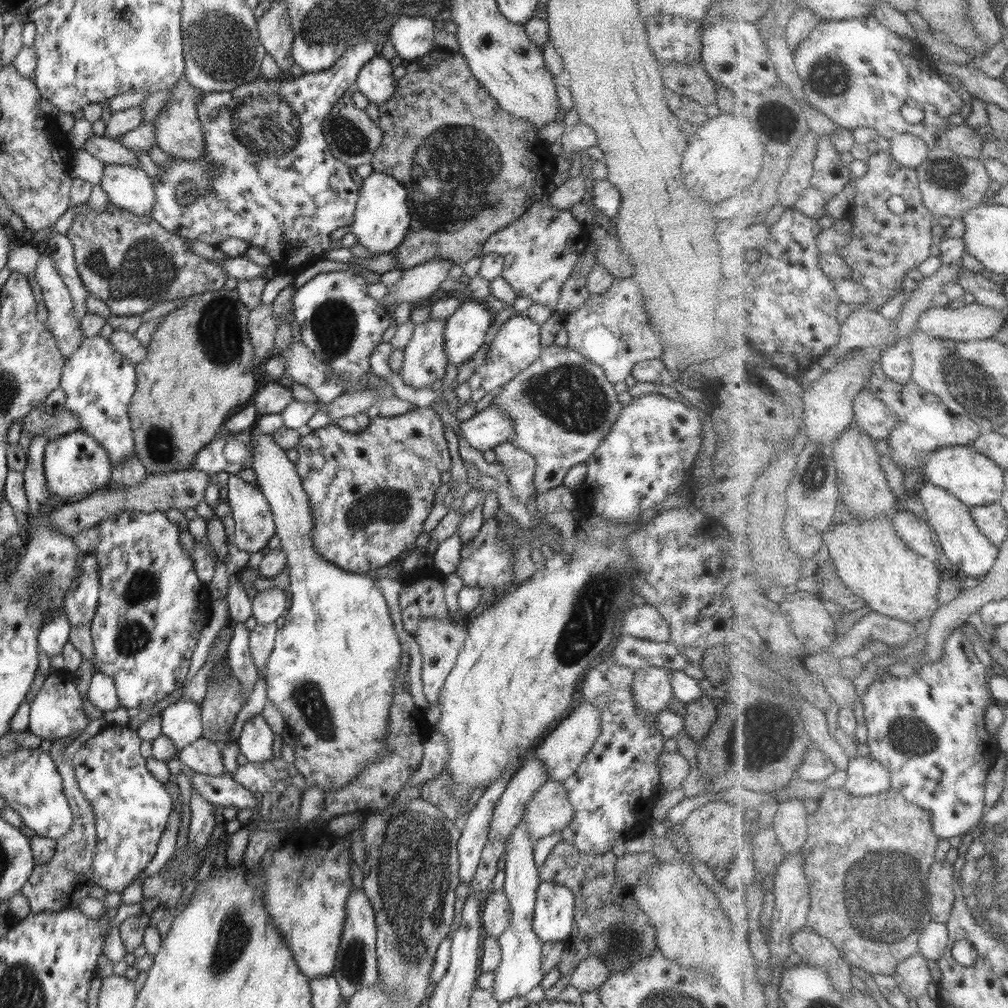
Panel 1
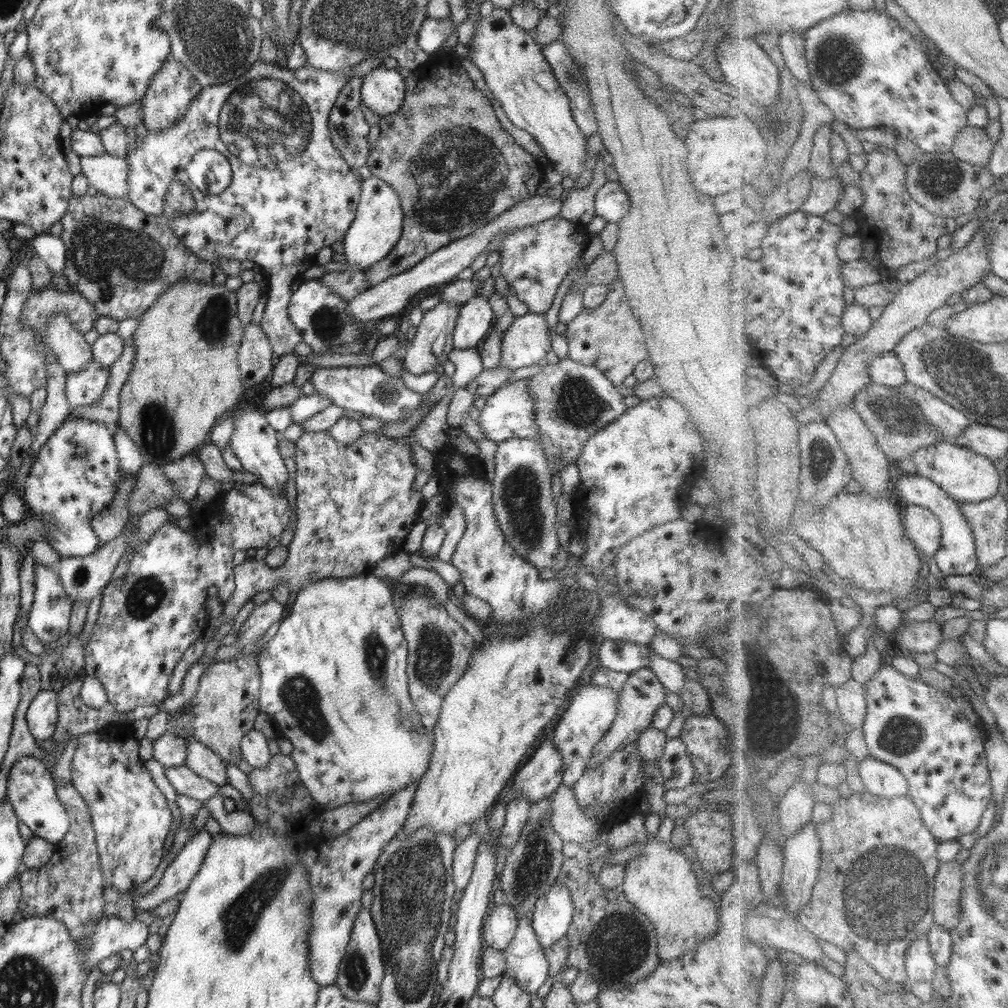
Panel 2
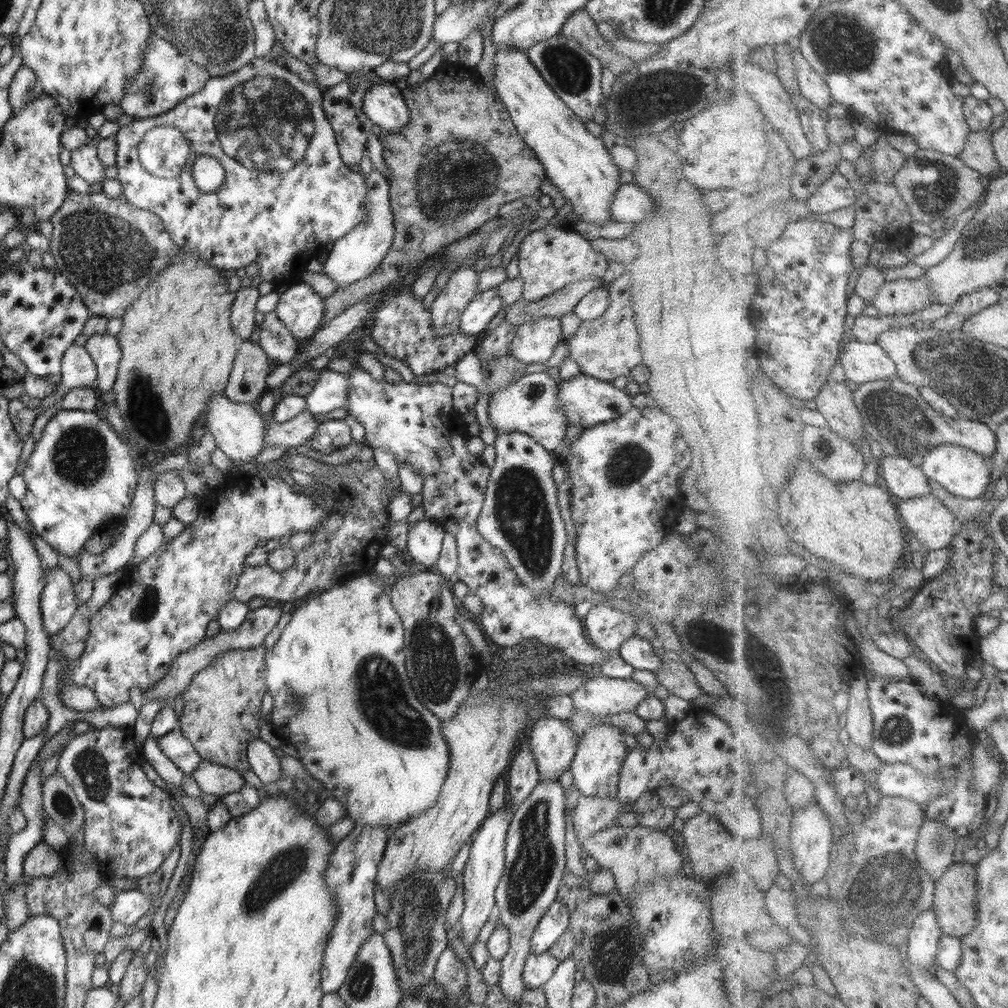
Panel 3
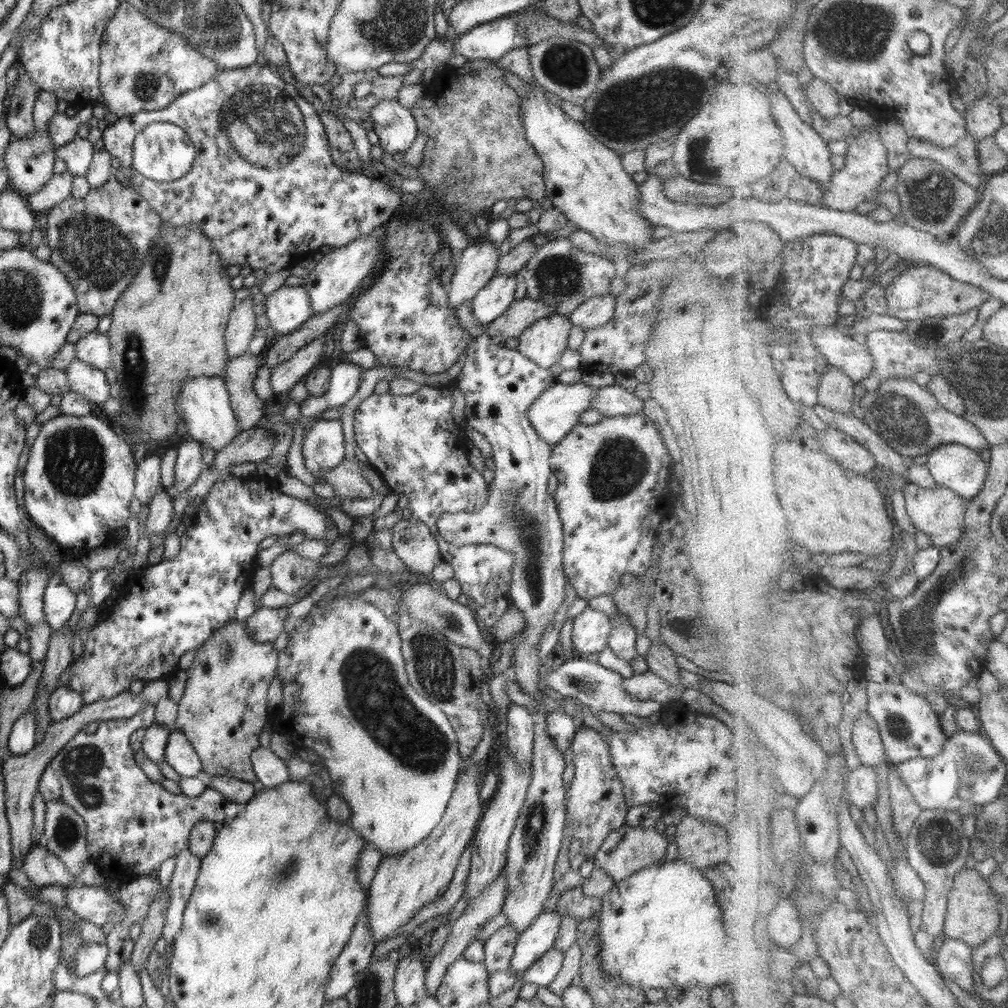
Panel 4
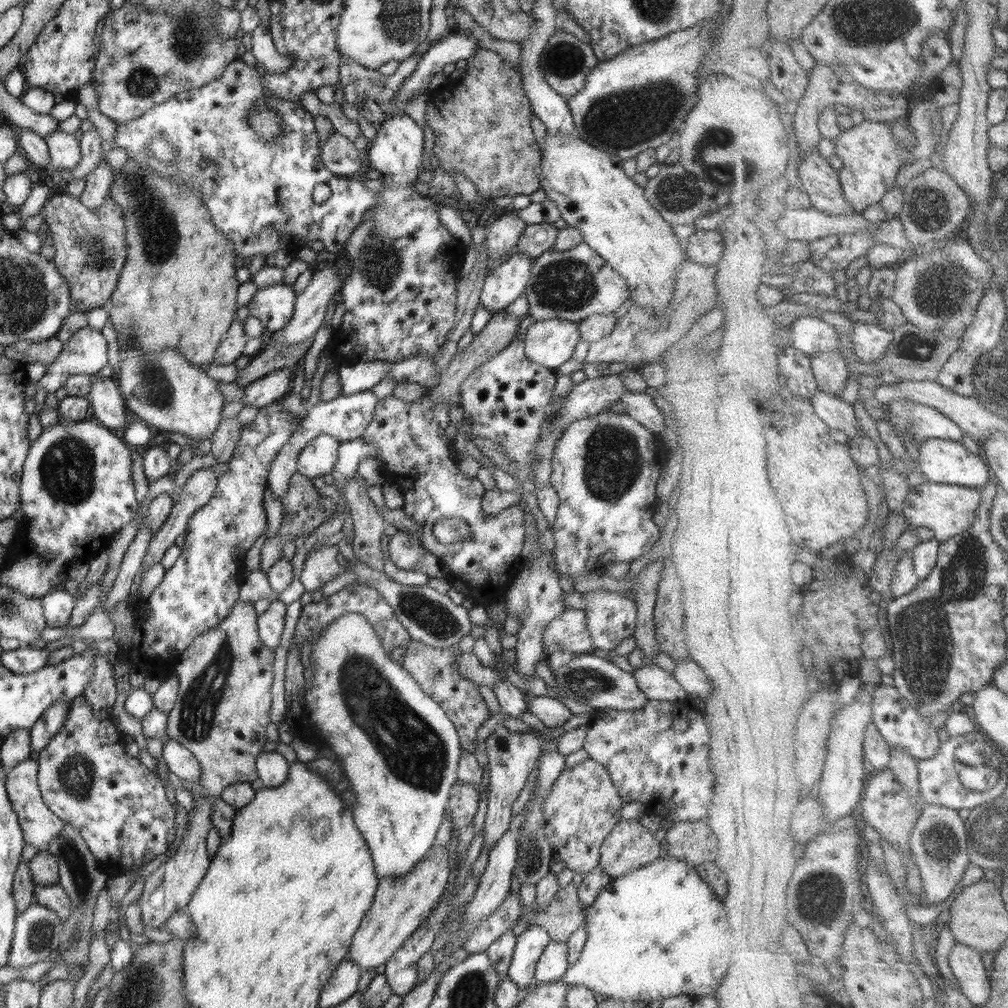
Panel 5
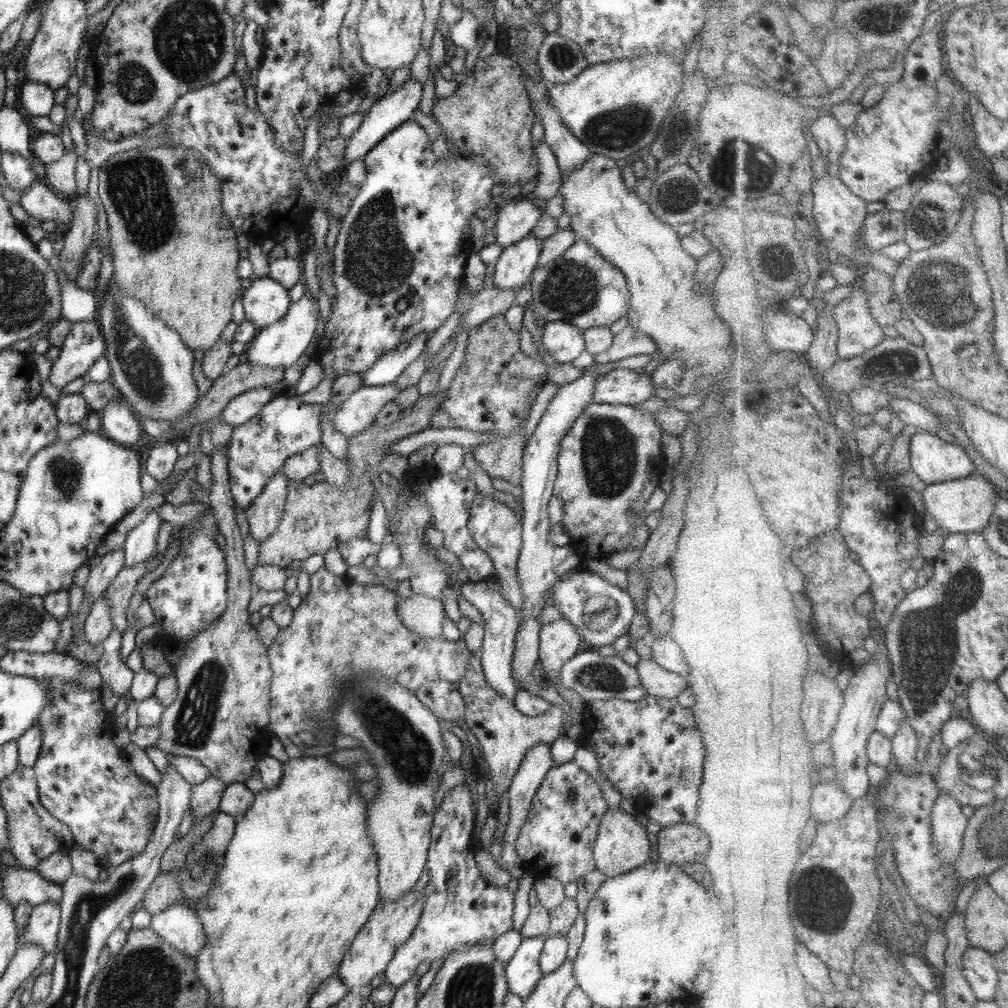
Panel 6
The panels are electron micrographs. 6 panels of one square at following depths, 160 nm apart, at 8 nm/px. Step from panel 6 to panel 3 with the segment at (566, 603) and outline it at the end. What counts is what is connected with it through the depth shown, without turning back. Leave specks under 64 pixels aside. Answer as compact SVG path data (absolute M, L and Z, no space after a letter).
M638 636L628 638L620 645L617 654L635 669L655 673L661 667L662 661L654 653L651 641L645 638Z

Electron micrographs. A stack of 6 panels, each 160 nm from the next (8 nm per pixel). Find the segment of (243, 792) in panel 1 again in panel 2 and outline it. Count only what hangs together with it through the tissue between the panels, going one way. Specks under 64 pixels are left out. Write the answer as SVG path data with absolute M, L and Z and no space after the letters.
M186 765L165 766L164 774L176 789L177 794L184 794L202 802L216 796L222 787L198 776Z

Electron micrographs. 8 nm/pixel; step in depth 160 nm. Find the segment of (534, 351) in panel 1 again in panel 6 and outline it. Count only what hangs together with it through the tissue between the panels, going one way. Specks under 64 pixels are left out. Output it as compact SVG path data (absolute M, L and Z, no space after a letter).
M547 321L542 335L544 350L558 363L571 363L585 351L583 331L573 324L562 321Z

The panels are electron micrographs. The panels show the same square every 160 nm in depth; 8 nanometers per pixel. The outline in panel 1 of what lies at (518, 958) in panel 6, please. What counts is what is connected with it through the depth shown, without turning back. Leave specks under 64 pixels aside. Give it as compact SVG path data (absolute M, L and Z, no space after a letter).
M541 881L536 891L532 930L544 944L565 942L571 934L575 894L554 882Z

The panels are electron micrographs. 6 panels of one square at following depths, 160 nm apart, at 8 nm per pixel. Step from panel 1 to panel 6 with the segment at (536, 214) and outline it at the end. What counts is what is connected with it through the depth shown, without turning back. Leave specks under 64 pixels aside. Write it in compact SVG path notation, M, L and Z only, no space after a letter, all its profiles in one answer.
M577 238L550 265L537 267L533 271L529 287L532 290L529 305L534 307L535 314L544 316L546 321L568 322L581 331L595 326L610 327L629 312L631 293L626 277L584 239Z

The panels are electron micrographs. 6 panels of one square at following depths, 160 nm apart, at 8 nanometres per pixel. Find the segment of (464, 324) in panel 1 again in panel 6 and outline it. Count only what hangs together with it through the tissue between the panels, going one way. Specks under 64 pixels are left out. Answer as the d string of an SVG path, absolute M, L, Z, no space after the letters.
M532 234L504 248L495 264L492 285L499 289L524 286L537 268L543 240Z

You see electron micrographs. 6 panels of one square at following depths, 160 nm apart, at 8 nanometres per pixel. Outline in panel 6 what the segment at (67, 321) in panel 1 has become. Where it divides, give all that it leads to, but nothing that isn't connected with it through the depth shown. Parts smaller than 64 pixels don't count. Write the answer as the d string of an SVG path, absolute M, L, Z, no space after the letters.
M109 402L105 410L99 412L100 432L118 445L126 448L140 448L146 432L139 423L138 416L125 404Z

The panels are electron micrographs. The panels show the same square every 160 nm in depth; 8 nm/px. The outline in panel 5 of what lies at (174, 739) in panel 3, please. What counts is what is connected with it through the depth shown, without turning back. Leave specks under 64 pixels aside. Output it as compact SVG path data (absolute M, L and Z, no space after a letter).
M166 739L162 749L162 758L178 778L191 783L198 783L201 766L191 750L184 748L172 739Z

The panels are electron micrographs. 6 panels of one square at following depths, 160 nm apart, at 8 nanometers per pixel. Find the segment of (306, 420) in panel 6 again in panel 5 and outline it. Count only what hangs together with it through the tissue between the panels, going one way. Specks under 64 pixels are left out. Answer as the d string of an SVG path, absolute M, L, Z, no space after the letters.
M279 401L262 407L256 418L240 429L240 440L228 463L229 468L224 474L217 476L215 494L206 506L194 512L186 526L186 538L180 556L174 565L165 570L161 584L148 598L140 598L135 607L135 621L132 628L134 633L130 638L132 641L128 643L127 650L120 647L122 657L118 660L118 663L126 661L130 664L133 675L174 674L173 667L180 654L194 642L197 636L218 626L220 621L229 615L234 603L239 599L239 588L245 572L242 558L232 557L232 552L238 554L238 550L248 551L262 532L267 530L267 512L263 504L269 467L290 437L299 429L301 421L300 417L287 411Z

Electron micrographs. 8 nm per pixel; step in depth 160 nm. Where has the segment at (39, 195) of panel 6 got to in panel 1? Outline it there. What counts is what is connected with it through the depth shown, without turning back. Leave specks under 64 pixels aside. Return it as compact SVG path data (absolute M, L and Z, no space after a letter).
M88 202L71 207L75 216L65 235L72 241L78 274L87 292L103 300L112 315L141 315L154 308L157 302L187 299L225 286L224 282L229 276L222 267L196 256L187 239L166 230L151 215L138 216L114 205L108 205L103 211L95 211L89 207Z

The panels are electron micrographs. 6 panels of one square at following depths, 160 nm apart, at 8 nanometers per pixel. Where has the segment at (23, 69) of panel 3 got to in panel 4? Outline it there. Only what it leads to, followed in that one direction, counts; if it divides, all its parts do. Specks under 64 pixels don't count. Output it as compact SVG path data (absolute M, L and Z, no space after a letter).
M28 73L20 74L17 83L10 87L6 99L7 127L17 140L31 141L36 135L33 120L34 104L39 92L42 91L38 85L29 77Z

